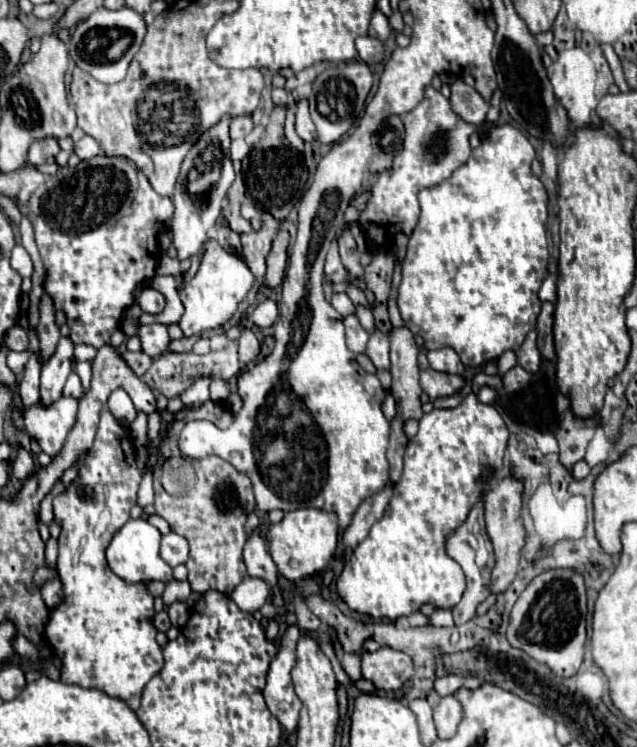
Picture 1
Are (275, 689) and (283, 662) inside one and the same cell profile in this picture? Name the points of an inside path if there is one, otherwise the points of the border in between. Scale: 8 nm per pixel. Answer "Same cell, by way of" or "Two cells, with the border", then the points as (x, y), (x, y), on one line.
Same cell, by way of (280, 674)

